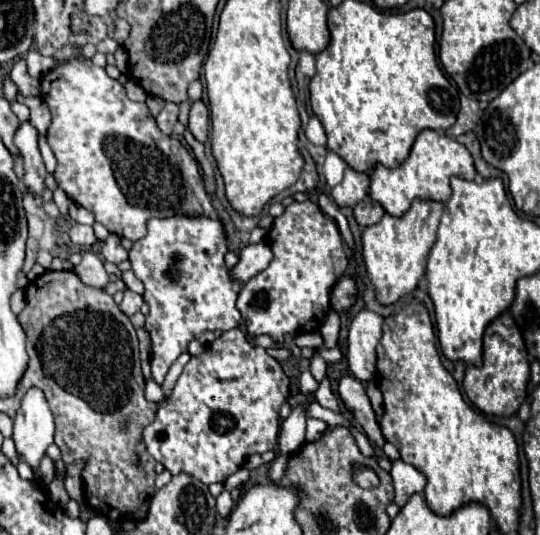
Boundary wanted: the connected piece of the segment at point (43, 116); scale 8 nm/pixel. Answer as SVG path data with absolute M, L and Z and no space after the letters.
M17 92L16 99L24 103L30 110L30 122L40 136L45 136L51 123L51 113L41 97L25 98Z

